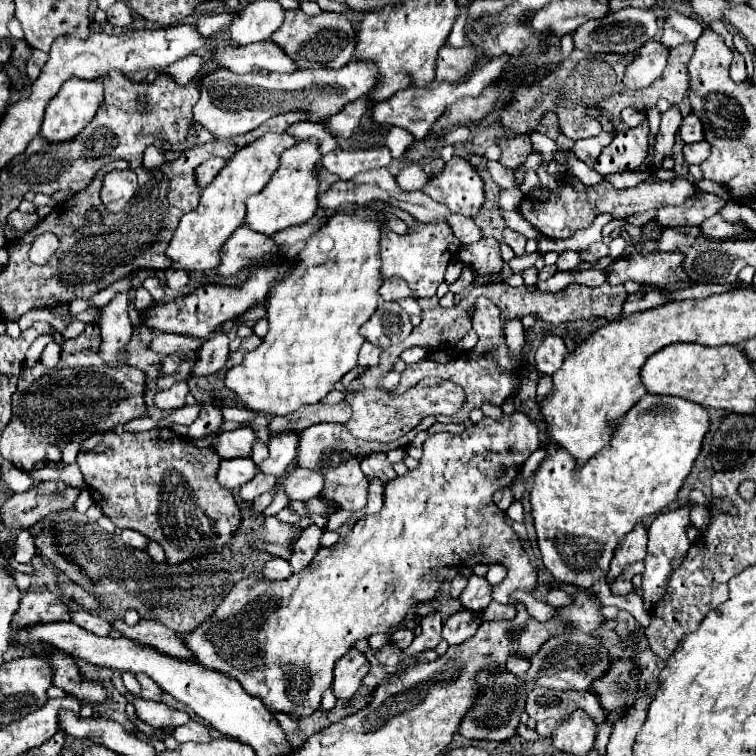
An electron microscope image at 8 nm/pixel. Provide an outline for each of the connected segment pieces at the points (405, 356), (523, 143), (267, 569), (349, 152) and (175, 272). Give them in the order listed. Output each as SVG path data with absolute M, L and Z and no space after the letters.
M410 347L410 349L400 353L400 359L406 361L406 363L416 363L416 361L420 361L426 355L428 355L428 351L424 347Z
M504 137L498 141L502 149L500 163L506 167L518 167L528 155L528 137Z
M272 557L272 559L264 565L264 569L262 569L260 575L264 575L264 579L270 579L270 581L288 579L288 577L292 575L292 569L290 569L290 563L288 563L286 559Z
M334 149L322 157L322 165L340 179L352 179L356 173L386 167L392 161L390 149Z
M168 269L164 271L166 273L166 283L170 289L182 289L186 283L188 283L188 273L182 271L182 269Z

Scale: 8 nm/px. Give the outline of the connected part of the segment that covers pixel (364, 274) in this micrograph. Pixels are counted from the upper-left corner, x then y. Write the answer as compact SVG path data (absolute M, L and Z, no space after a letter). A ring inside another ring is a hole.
M368 211L366 215L334 215L316 235L306 241L306 247L298 253L296 265L288 275L272 287L272 293L266 303L266 321L268 333L262 343L244 355L244 361L226 371L224 385L236 393L244 403L244 409L266 413L266 415L286 415L296 411L306 403L322 401L334 385L356 367L356 357L366 341L360 335L362 323L374 313L378 305L378 287L382 285L380 275L380 257L378 257L378 239L380 227L378 211Z

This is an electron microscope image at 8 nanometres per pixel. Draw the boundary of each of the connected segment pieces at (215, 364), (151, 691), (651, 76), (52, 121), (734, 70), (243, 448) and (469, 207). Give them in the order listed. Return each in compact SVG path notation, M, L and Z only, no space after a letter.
M216 331L202 343L200 357L196 353L196 365L192 369L192 375L210 375L220 371L226 363L228 351L230 351L230 337L224 331Z
M144 673L136 675L136 679L140 681L140 687L142 687L142 693L140 697L142 699L152 699L152 701L162 701L162 689Z
M648 41L640 47L638 57L626 67L624 73L624 85L628 89L644 89L648 87L648 81L654 81L662 75L668 51L660 41Z
M82 79L66 81L62 85L62 89L54 95L54 99L50 99L50 103L46 107L40 135L44 139L48 139L50 143L64 143L68 139L74 139L92 121L102 99L104 99L102 81L82 81Z
M734 51L734 59L732 59L732 65L730 65L730 77L736 83L746 81L746 63L744 63L744 59L742 59L742 55L738 51Z
M242 427L242 429L234 429L234 431L224 431L214 449L222 459L252 457L254 443L256 443L254 431L250 427Z
M452 157L444 171L422 189L428 197L446 205L452 213L462 213L464 217L476 217L484 205L484 181L478 169L464 157Z

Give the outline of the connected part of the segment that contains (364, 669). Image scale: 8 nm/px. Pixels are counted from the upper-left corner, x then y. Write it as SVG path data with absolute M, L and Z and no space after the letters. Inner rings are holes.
M350 649L348 655L344 655L334 667L334 695L340 699L350 699L358 691L360 679L368 673L368 669L370 665L366 657L360 651Z

